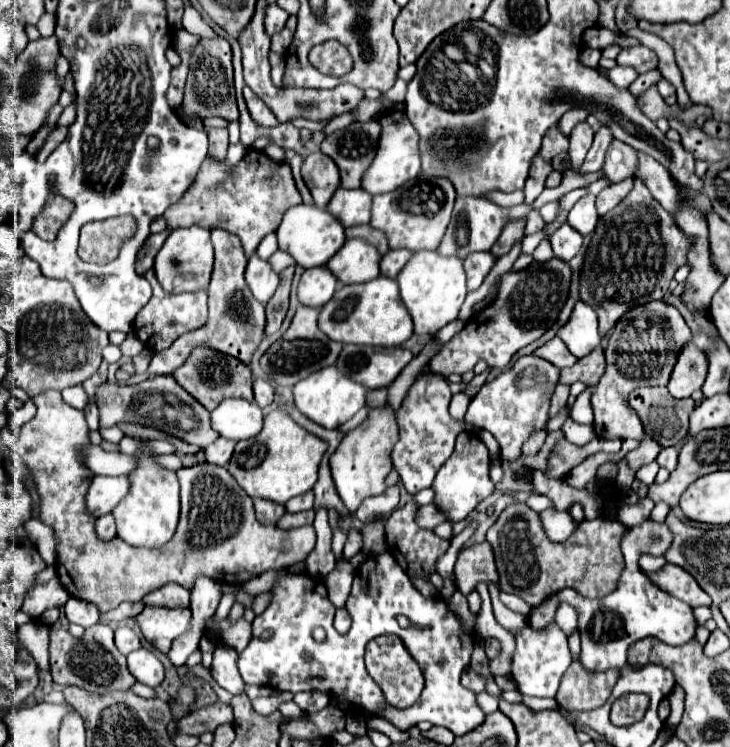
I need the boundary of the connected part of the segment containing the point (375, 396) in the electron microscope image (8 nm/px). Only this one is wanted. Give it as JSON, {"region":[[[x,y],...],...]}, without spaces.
{"region":[[[381,388],[381,390],[369,390],[369,400],[367,400],[369,406],[377,408],[377,406],[381,406],[381,404],[385,404],[385,402],[387,402],[387,388]]]}

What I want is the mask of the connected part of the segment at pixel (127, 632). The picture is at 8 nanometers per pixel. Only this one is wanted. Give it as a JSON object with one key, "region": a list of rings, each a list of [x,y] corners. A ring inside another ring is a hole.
{"region":[[[121,626],[115,630],[115,644],[119,648],[121,654],[129,654],[137,648],[141,648],[141,642],[139,642],[139,636],[129,628],[129,626]]]}

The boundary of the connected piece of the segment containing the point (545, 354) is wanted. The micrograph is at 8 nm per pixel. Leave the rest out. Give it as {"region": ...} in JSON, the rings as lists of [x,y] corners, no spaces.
{"region":[[[557,336],[553,340],[549,340],[547,344],[543,344],[541,348],[537,348],[533,354],[539,356],[539,358],[545,358],[553,366],[557,366],[559,370],[563,370],[567,366],[573,366],[577,362],[577,358],[567,350],[567,346]]]}

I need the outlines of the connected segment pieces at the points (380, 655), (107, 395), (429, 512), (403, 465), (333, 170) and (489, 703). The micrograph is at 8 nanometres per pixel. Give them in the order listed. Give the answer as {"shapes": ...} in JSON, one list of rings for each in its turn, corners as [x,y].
{"shapes":[[[[385,634],[385,636],[377,636],[367,644],[367,652],[365,652],[365,666],[369,676],[379,684],[379,688],[383,690],[385,696],[385,704],[403,710],[415,704],[415,700],[421,696],[423,690],[423,672],[419,668],[419,664],[413,660],[413,656],[407,652],[405,644],[401,642],[399,636],[393,634]]],[[[151,376],[133,386],[119,386],[105,382],[97,390],[97,408],[101,428],[117,426],[121,422],[141,424],[157,428],[169,436],[175,436],[187,444],[195,444],[199,448],[207,448],[219,434],[211,428],[211,414],[203,408],[191,394],[187,394],[173,376]]],[[[431,504],[427,506],[421,506],[415,514],[415,522],[421,526],[421,528],[427,528],[427,530],[433,530],[437,524],[441,524],[445,520],[445,516],[441,516],[441,512],[437,512],[437,508],[433,508]]],[[[423,374],[409,388],[401,408],[395,414],[399,426],[399,440],[391,452],[391,460],[401,476],[401,482],[411,495],[431,488],[437,470],[453,452],[455,436],[463,430],[463,422],[455,422],[447,412],[449,400],[451,400],[451,390],[443,376]]],[[[315,152],[315,154],[307,156],[307,160],[303,162],[301,174],[303,174],[307,188],[313,194],[315,204],[319,208],[327,208],[331,196],[335,194],[335,190],[341,184],[337,164],[323,152]]],[[[481,692],[481,694],[477,694],[477,702],[479,702],[479,706],[483,708],[485,714],[491,714],[491,712],[497,710],[497,702],[499,702],[499,698],[493,698],[491,694]]]]}

